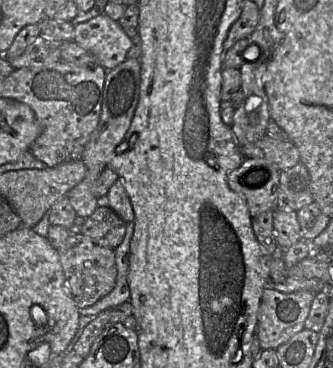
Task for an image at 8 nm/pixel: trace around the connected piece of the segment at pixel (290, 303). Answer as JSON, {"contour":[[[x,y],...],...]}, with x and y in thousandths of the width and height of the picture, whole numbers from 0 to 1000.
{"contour":[[[823,785],[793,788],[772,880],[787,951],[829,951],[916,894],[943,804],[928,791],[847,796]]]}

